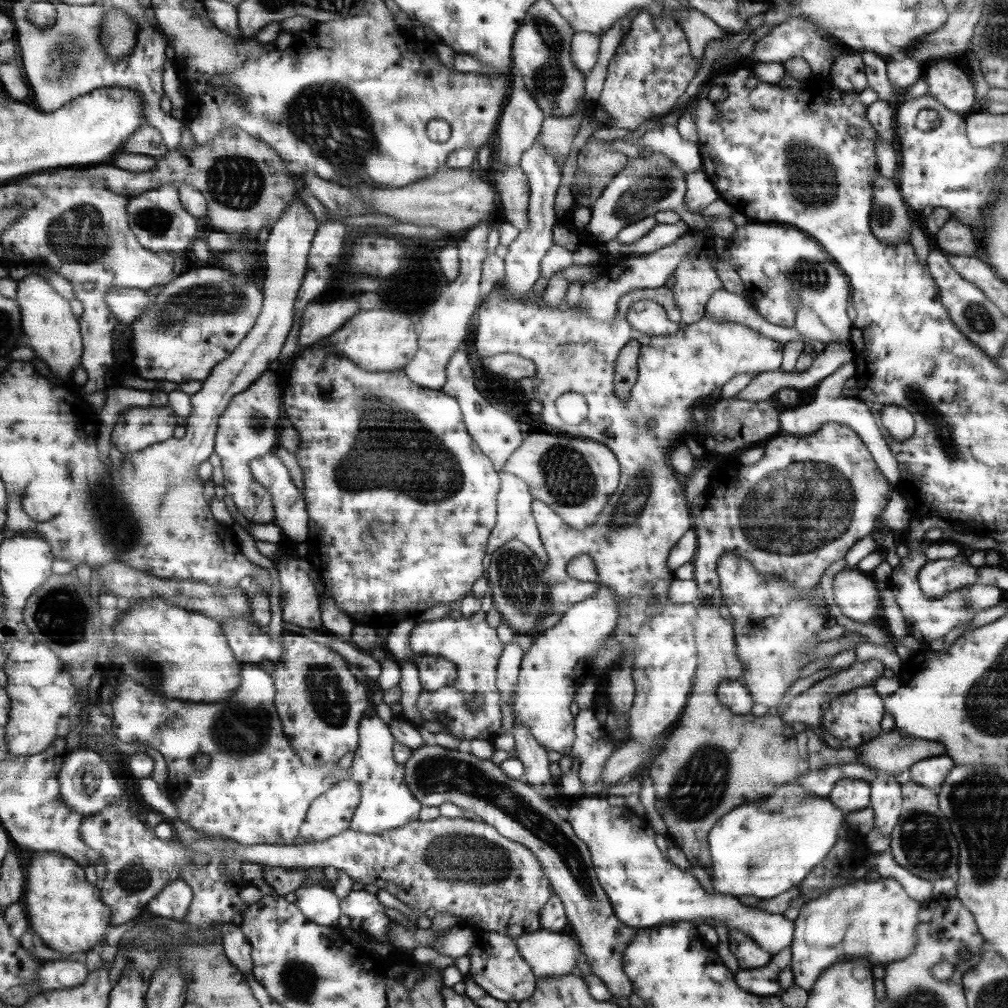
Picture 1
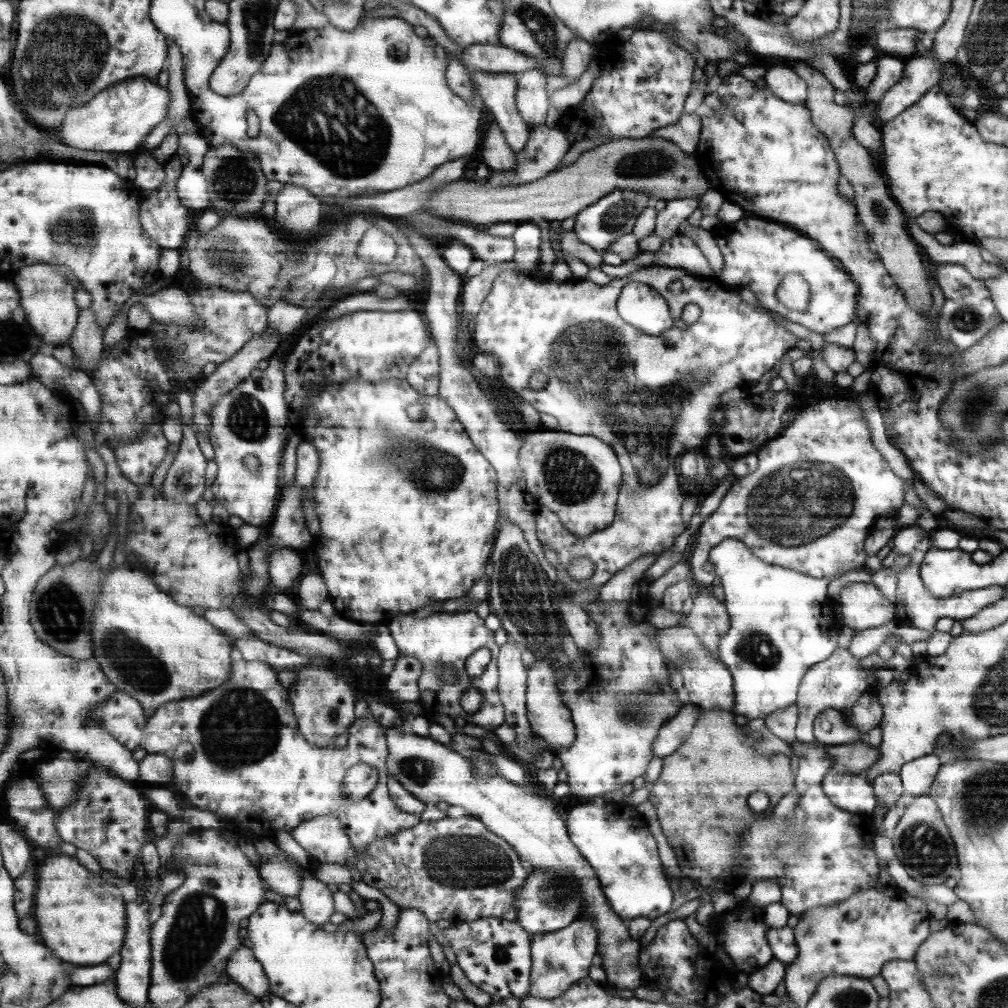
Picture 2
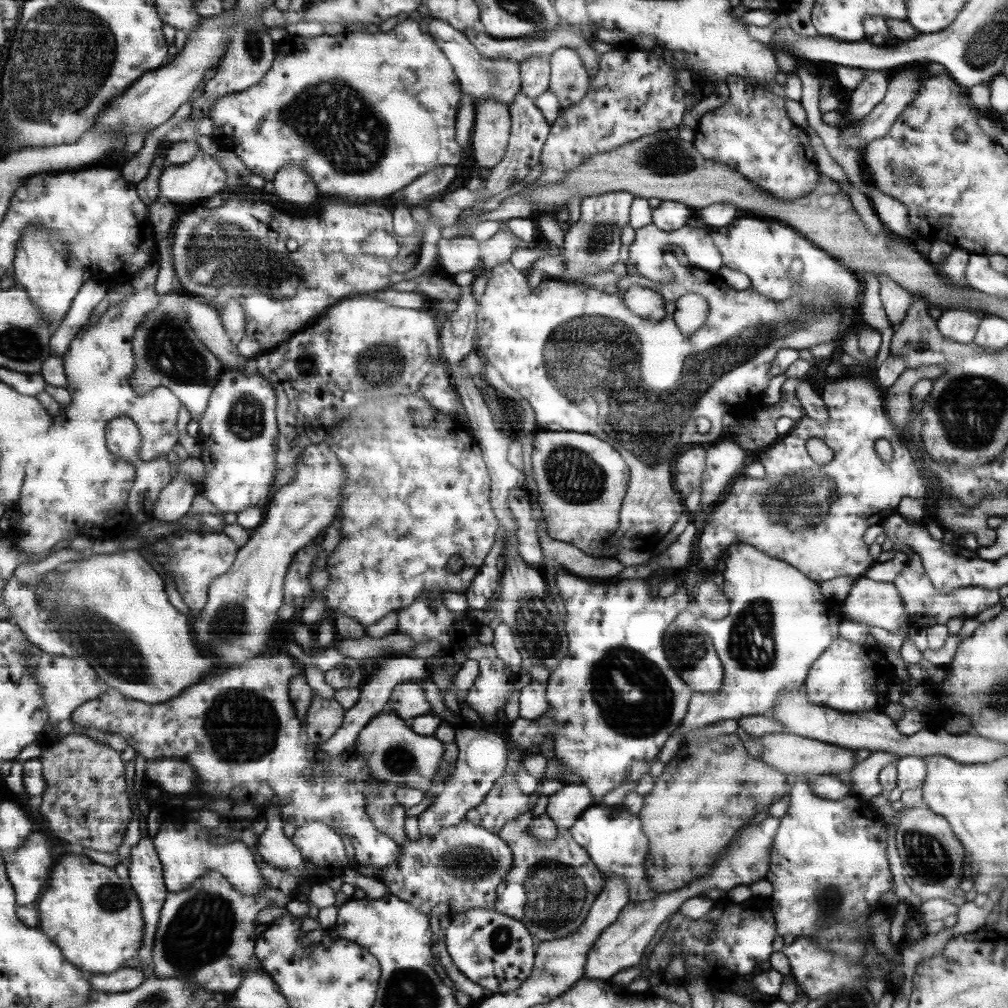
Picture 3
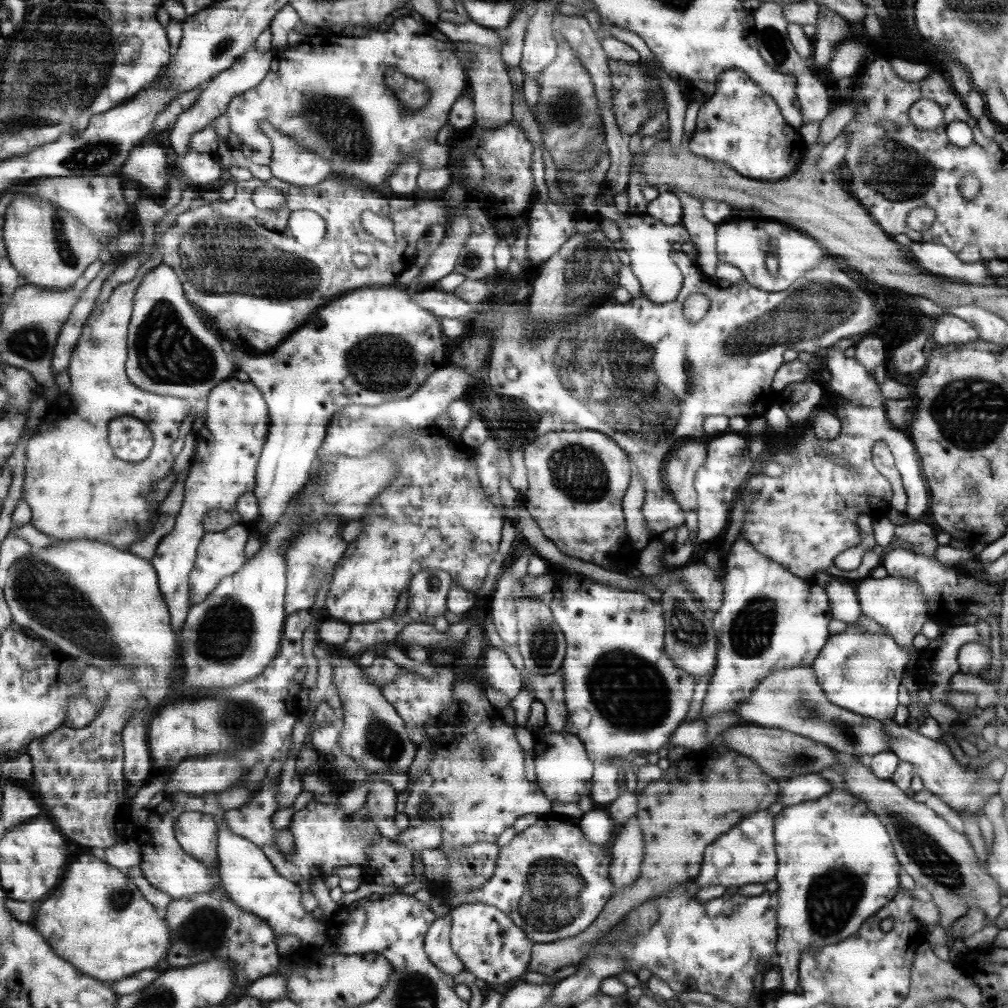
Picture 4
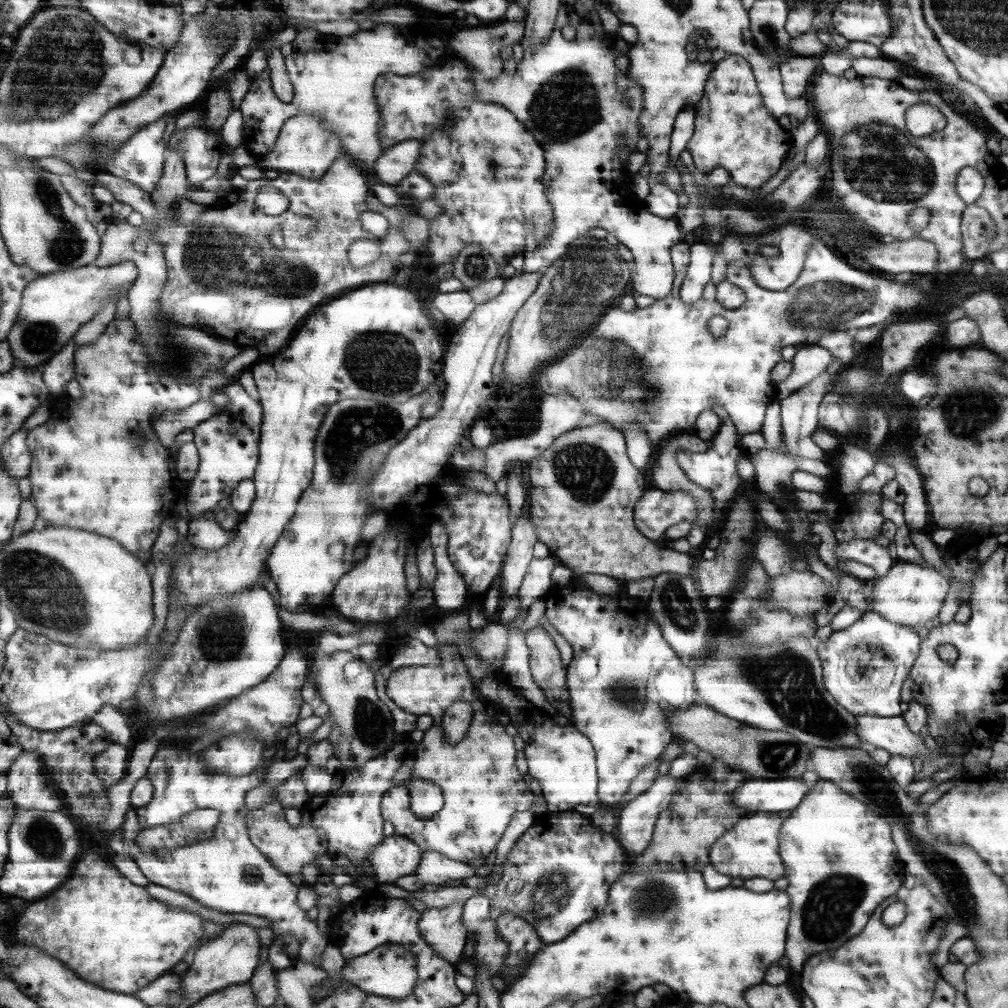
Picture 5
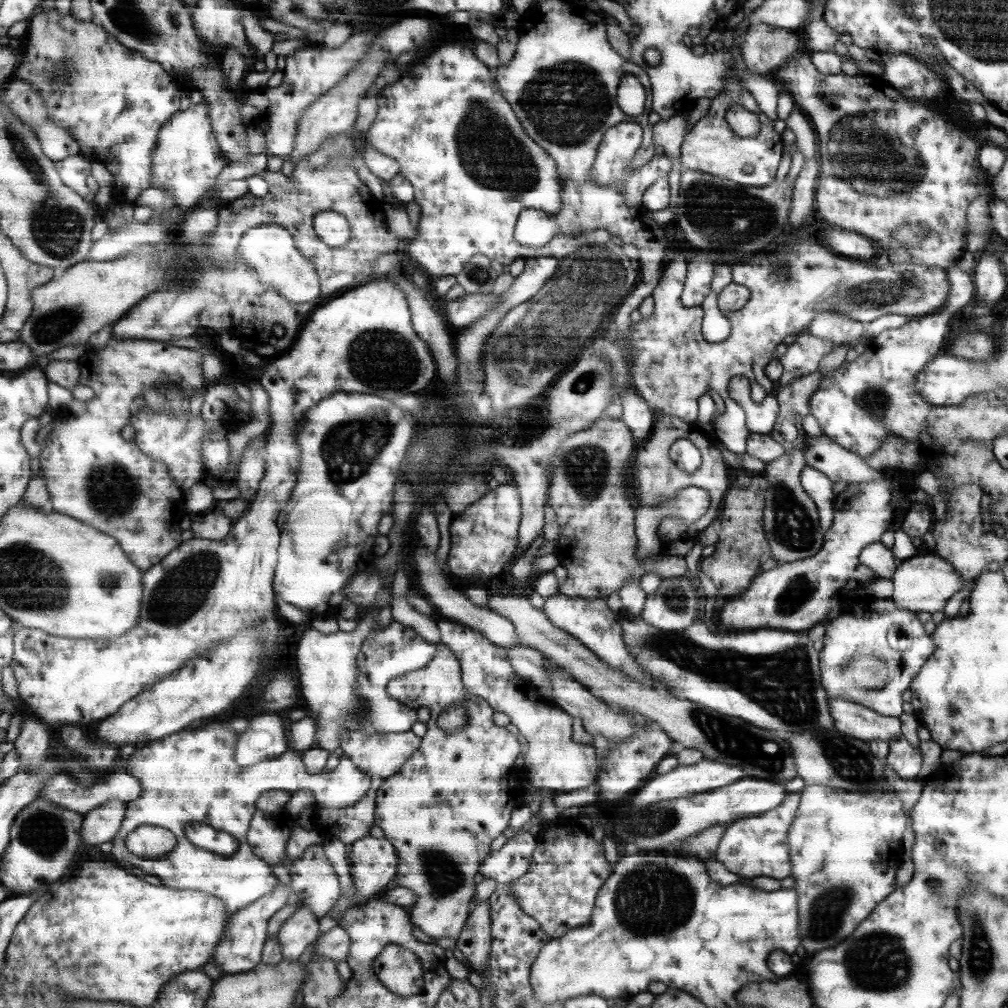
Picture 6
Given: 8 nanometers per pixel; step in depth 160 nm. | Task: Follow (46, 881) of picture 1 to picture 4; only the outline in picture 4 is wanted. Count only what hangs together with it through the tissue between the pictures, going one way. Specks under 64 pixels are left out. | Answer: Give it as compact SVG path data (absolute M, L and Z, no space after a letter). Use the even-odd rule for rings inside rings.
M85 854L85 860L76 856L67 868L65 880L53 892L49 900L43 902L39 916L35 916L35 928L53 944L53 950L59 956L65 956L71 964L77 964L81 972L93 976L106 984L119 982L143 970L155 968L159 962L168 958L172 948L172 926L159 916L157 908L139 892L137 884L126 874L107 861Z

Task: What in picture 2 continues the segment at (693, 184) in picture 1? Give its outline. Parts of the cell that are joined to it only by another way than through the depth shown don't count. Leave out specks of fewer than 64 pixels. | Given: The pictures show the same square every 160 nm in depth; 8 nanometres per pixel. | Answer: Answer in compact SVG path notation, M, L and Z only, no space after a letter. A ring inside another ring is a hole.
M685 198L665 201L661 212L656 213L654 222L655 236L670 239L676 234L680 222L683 222L695 209L698 208L699 199Z

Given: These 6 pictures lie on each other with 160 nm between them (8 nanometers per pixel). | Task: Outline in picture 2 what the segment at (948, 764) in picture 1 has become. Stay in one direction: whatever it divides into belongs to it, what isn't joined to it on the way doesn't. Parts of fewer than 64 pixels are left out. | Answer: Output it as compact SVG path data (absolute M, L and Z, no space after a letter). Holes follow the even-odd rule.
M931 752L901 766L898 775L903 784L903 794L909 794L909 796L928 794L930 784L940 765L937 758L938 755Z

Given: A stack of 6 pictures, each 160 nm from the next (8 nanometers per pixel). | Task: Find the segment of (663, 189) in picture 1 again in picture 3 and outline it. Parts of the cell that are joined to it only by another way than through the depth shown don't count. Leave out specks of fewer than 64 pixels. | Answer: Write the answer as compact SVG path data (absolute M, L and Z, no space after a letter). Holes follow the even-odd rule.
M604 192L599 196L589 196L581 200L580 217L570 225L563 235L560 255L564 271L557 280L567 283L577 282L582 274L605 272L618 260L620 246L619 235L621 227L628 224L629 208L632 206L633 196L630 192Z

